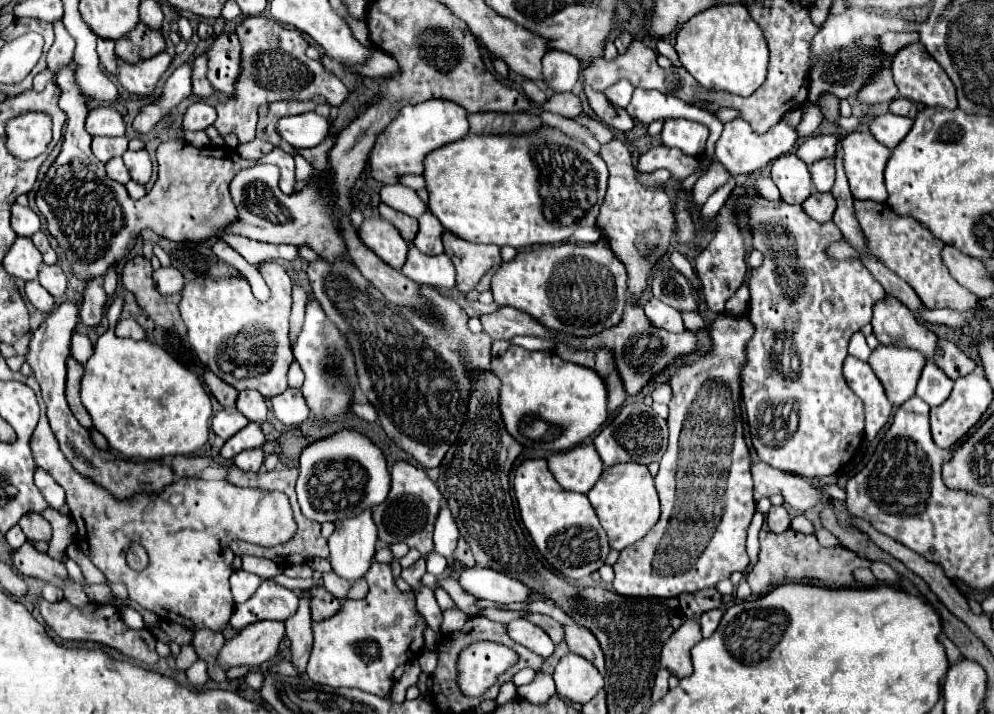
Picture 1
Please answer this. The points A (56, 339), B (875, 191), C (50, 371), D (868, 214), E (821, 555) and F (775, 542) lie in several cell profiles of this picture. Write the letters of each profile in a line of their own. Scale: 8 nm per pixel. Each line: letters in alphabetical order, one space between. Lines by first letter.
A C
B
D
E F

